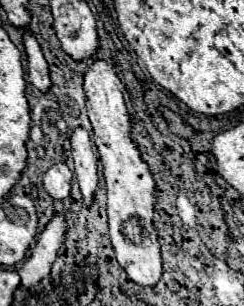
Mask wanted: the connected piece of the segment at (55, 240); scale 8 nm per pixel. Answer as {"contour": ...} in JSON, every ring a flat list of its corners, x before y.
{"contour":[[56,211,50,223,40,233,30,259,18,271,24,287,36,285,40,279,44,279,50,273,56,253,64,243,64,235,66,235,66,217,62,211]]}

